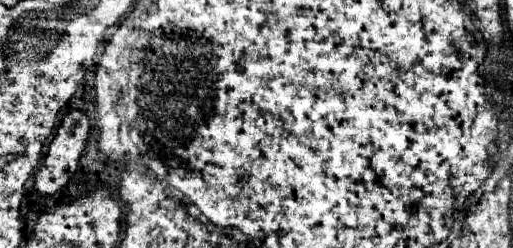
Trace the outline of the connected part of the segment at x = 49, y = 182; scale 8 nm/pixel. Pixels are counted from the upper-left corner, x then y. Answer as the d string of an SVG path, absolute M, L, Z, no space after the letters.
M71 110L63 118L63 122L61 122L61 126L59 126L53 142L49 144L49 150L47 150L47 156L45 156L45 164L39 166L39 170L35 174L35 190L37 192L49 196L49 194L55 194L61 186L65 186L69 182L69 178L77 170L77 164L79 164L81 152L85 150L89 132L91 132L91 122L89 122L87 112L83 112L83 110Z

